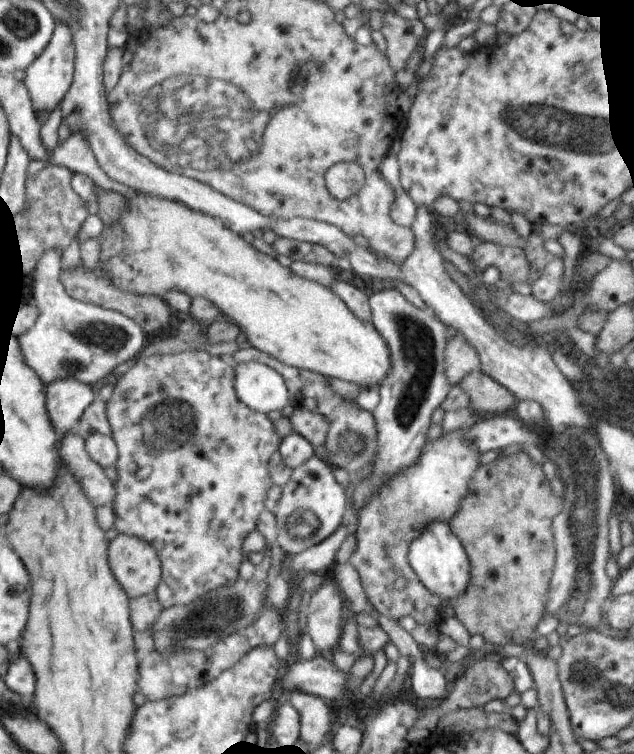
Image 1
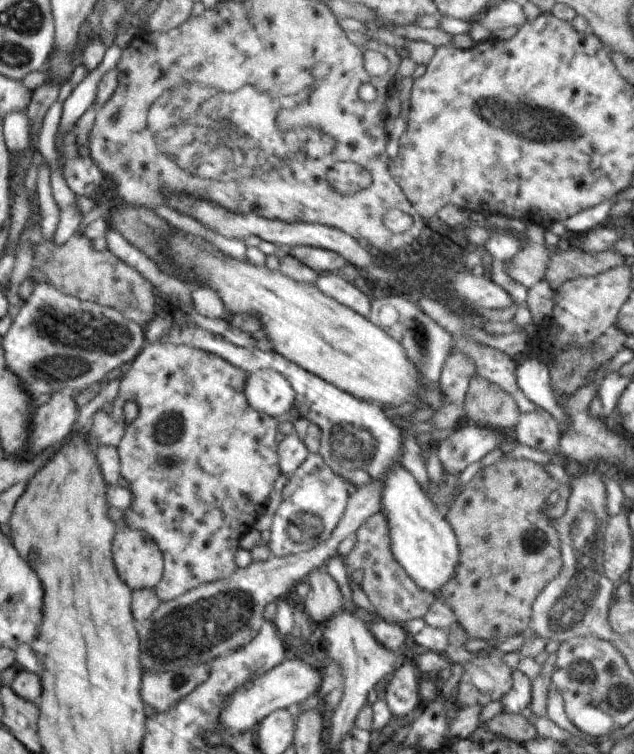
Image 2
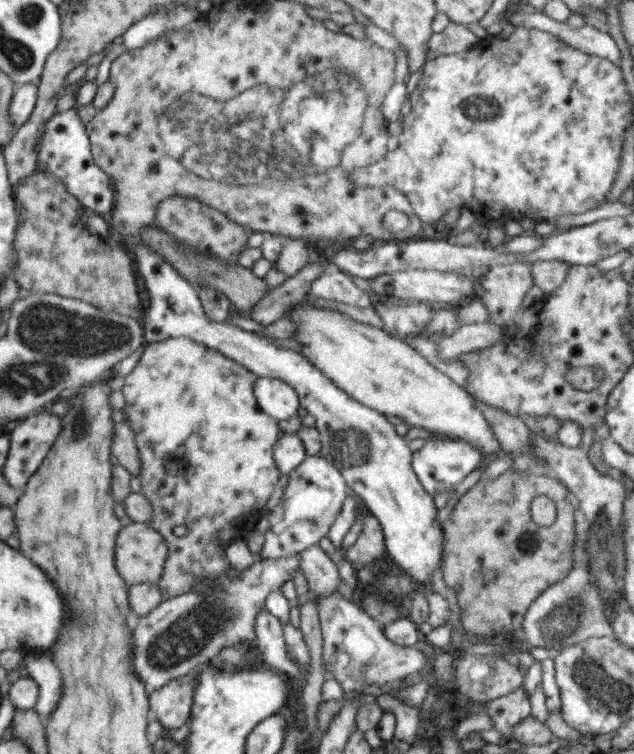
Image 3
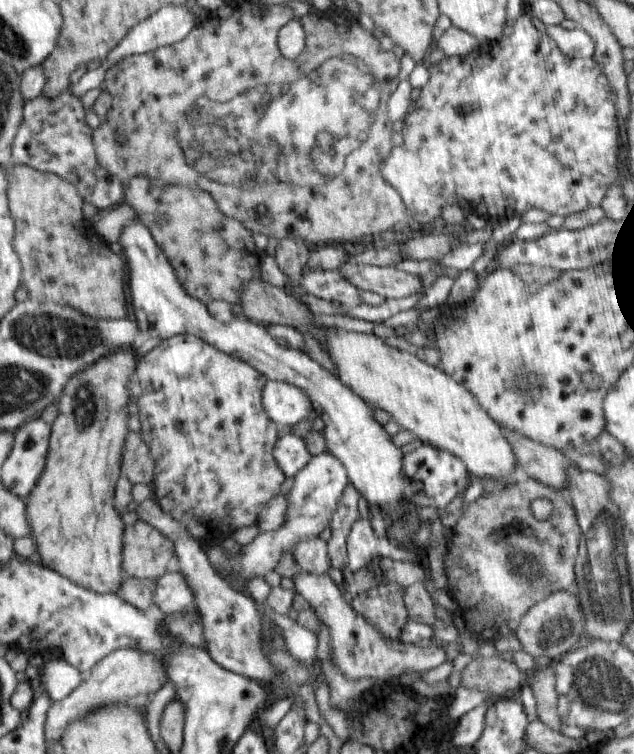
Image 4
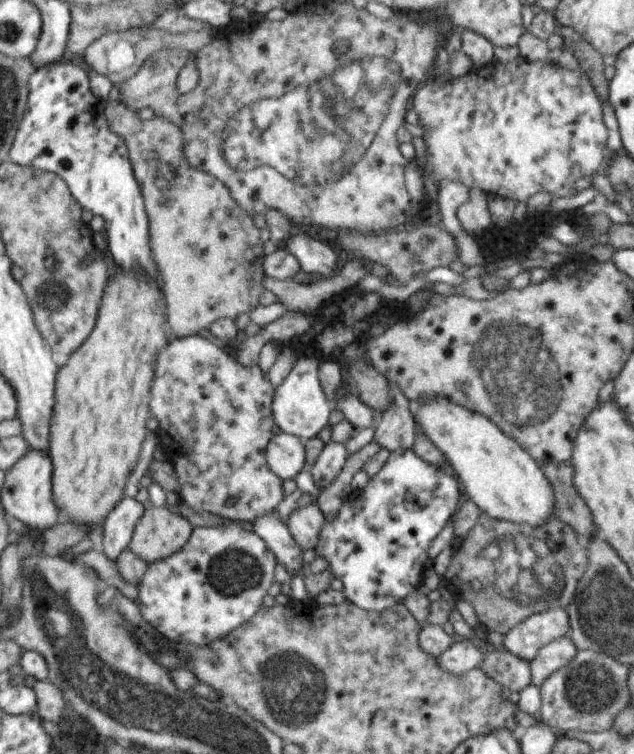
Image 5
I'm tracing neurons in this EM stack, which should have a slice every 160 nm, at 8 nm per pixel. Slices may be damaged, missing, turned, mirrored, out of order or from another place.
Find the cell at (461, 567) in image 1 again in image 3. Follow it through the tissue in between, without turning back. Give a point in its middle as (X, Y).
(376, 461)

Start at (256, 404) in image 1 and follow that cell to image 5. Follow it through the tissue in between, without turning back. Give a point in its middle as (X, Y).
(300, 406)

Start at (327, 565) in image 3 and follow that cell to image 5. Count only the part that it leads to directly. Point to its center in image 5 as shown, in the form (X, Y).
(305, 523)

